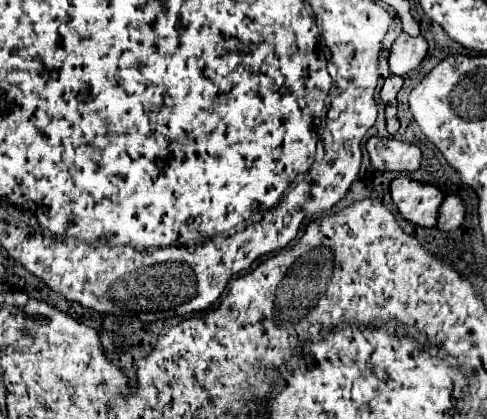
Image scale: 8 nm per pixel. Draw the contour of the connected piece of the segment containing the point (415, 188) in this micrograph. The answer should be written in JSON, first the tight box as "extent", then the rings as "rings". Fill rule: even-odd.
{"extent":[389,175,443,227],"rings":[[[401,175],[391,181],[389,193],[399,213],[417,227],[435,227],[437,211],[443,201],[443,193],[427,183],[419,183]]]}

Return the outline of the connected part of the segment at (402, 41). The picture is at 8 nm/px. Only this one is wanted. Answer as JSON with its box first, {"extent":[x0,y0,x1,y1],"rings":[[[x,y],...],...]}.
{"extent":[389,33,427,75],"rings":[[[401,33],[389,53],[389,69],[393,75],[405,75],[413,71],[423,57],[427,55],[427,41],[419,37],[411,37],[407,33]]]}

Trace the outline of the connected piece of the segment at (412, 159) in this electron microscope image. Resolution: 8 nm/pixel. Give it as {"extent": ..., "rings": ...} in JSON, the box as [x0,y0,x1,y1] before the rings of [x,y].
{"extent":[365,137,421,173],"rings":[[[371,137],[365,143],[365,149],[369,153],[373,169],[381,173],[385,171],[411,173],[411,171],[417,171],[421,163],[421,151],[415,145],[405,141],[389,139],[389,147],[387,147],[379,137]]]}

